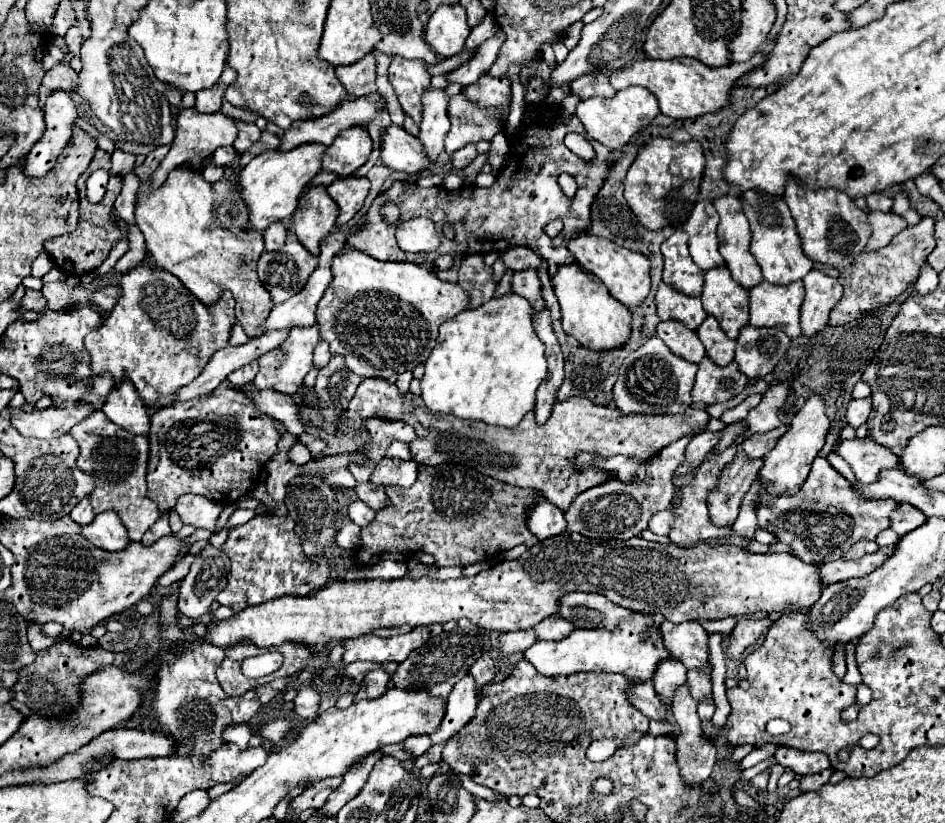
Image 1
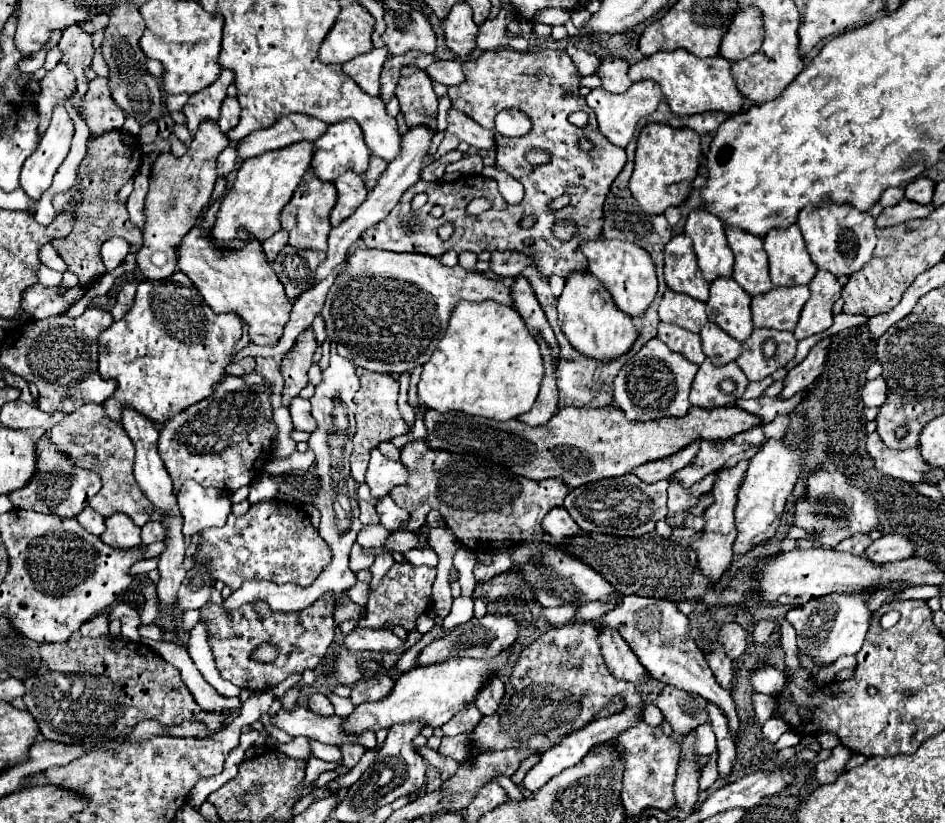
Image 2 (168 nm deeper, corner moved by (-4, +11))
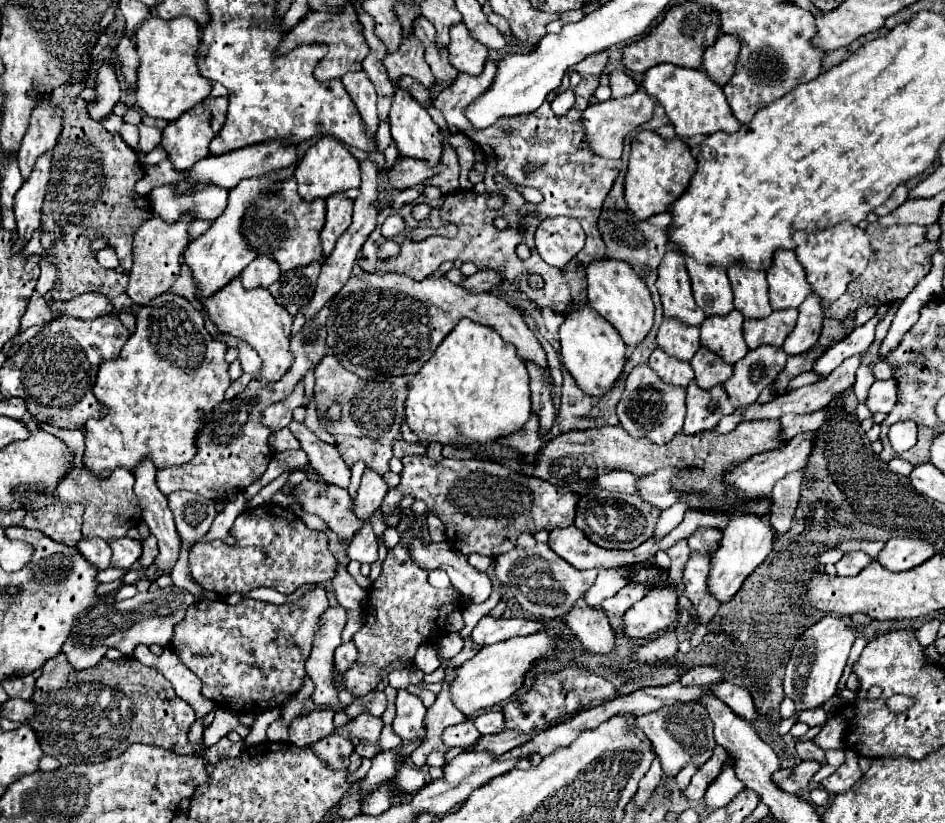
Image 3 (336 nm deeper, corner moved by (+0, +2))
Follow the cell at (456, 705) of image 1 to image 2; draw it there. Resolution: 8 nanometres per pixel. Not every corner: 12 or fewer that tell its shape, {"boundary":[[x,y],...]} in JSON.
{"boundary":[[466,705],[444,727],[444,735],[470,733],[482,713]]}

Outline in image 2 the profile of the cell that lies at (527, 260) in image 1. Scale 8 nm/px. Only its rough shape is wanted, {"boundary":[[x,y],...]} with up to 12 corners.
{"boundary":[[492,253],[490,271],[518,277],[528,261],[520,253]]}

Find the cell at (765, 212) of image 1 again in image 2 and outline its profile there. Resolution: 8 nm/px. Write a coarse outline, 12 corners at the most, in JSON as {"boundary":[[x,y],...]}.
{"boundary":[[798,225],[768,233],[774,287],[808,285],[818,269]]}

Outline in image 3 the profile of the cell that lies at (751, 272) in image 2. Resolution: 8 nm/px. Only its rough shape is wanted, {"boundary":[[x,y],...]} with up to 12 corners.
{"boundary":[[730,266],[734,306],[744,318],[772,312],[766,272]]}

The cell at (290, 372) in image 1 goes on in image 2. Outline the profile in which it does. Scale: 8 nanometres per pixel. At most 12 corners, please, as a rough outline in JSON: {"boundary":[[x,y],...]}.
{"boundary":[[312,329],[280,361],[286,407],[308,385],[316,351]]}

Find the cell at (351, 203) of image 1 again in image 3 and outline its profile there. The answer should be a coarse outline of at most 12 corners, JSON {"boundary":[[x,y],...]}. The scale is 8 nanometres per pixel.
{"boundary":[[338,192],[326,200],[320,232],[324,256],[352,224],[354,202]]}

